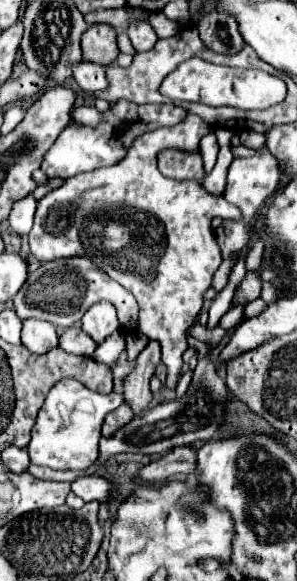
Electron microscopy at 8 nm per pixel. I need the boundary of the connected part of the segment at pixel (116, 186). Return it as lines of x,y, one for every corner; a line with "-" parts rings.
188,112
182,122
176,126
162,126
154,132
146,132
138,136
126,158
122,162
78,174
66,180
60,188
48,192
42,200
38,200
34,228
30,230
30,250
40,260
56,260
68,256
88,256
96,260
96,264
116,282
122,282
126,290
134,294
140,304
140,322
138,332
146,334
150,340
160,342
162,346
162,362
166,364
166,388
174,390
178,378
182,374
182,354
188,348
186,332
196,322
198,312
204,302
204,292
210,288
214,278
214,270
222,264
222,252
214,242
214,234
210,228
212,218
240,218
240,210
226,202
224,198
216,198
208,194
194,180
170,180
164,178
156,170
156,152
162,148
178,148
178,150
198,150
198,142
212,128
198,118
198,114

